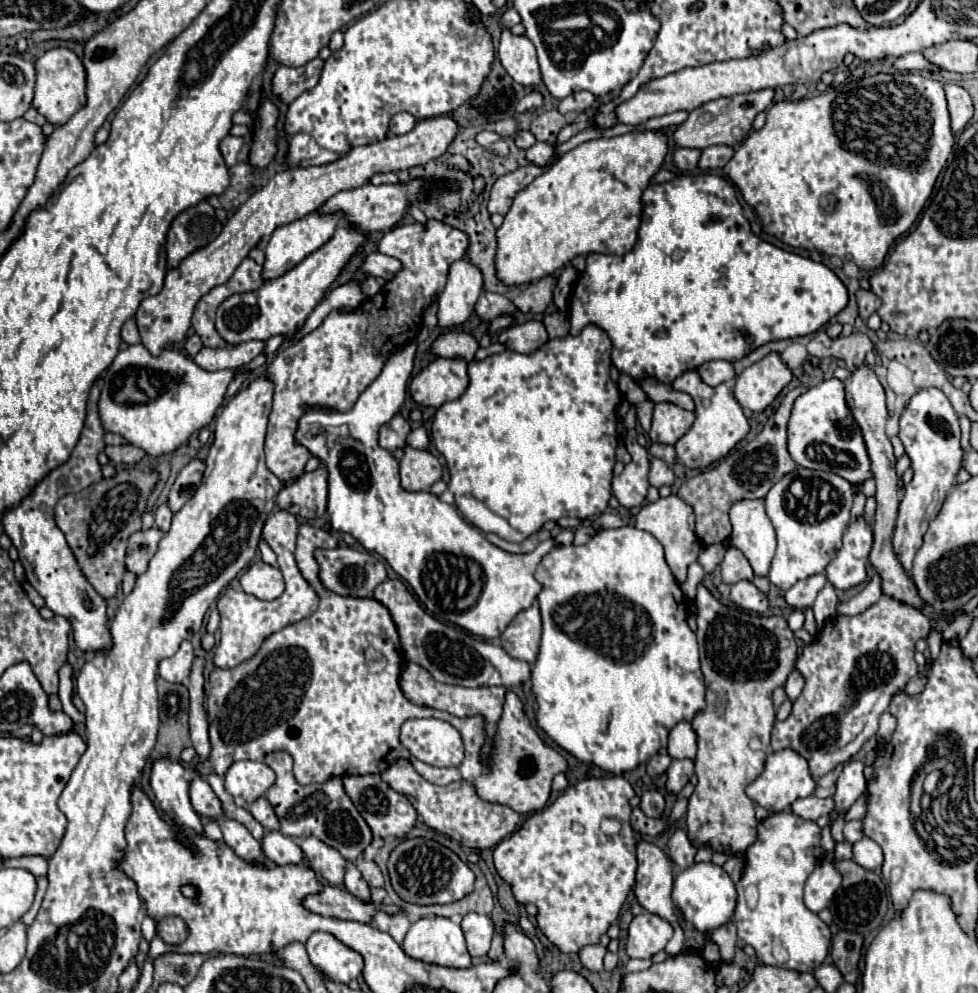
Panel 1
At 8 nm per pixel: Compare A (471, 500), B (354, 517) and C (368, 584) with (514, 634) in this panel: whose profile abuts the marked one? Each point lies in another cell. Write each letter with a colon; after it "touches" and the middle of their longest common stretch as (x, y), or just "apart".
A: apart
B: touches (513, 618)
C: apart

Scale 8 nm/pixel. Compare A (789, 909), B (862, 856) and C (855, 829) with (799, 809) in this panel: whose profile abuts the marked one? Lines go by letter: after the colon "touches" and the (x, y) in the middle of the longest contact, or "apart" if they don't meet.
A: touches (801, 817)
B: apart
C: apart

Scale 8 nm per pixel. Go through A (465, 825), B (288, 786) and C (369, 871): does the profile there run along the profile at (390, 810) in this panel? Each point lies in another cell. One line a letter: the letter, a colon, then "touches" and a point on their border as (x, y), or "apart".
A: touches (401, 794)
B: touches (356, 808)
C: apart

